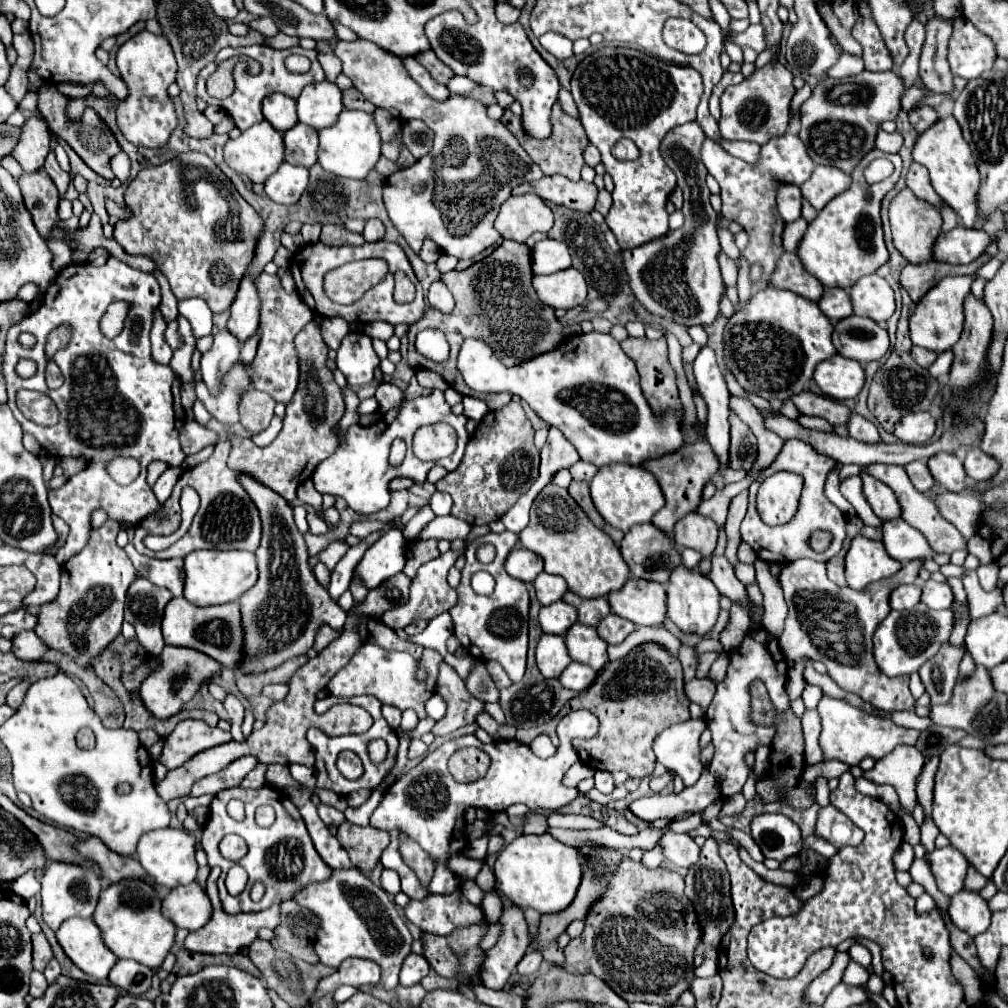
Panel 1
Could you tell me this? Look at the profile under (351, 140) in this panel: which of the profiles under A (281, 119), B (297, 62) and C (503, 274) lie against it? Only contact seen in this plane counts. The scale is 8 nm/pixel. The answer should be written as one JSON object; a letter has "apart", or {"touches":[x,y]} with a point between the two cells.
{"A":"apart","B":"apart","C":"apart"}

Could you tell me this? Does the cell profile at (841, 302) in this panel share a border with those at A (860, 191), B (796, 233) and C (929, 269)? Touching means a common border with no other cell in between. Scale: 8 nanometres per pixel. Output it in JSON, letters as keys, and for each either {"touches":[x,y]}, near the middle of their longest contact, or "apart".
{"A":{"touches":[837,287]},"B":"apart","C":"apart"}

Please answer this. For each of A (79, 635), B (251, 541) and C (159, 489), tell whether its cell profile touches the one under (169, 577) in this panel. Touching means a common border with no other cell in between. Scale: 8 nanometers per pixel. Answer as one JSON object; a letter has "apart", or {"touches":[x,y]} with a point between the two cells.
{"A":{"touches":[130,561]},"B":{"touches":[151,556]},"C":"apart"}

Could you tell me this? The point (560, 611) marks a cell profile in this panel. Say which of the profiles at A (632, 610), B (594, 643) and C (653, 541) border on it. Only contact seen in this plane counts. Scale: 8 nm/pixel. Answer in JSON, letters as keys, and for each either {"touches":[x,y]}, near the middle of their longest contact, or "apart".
{"A":"apart","B":{"touches":[569,628]},"C":"apart"}

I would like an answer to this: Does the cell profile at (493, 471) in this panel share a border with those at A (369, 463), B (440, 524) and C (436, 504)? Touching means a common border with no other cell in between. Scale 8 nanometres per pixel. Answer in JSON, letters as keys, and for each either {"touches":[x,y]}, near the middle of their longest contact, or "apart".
{"A":{"touches":[462,455]},"B":{"touches":[461,519]},"C":{"touches":[449,495]}}

